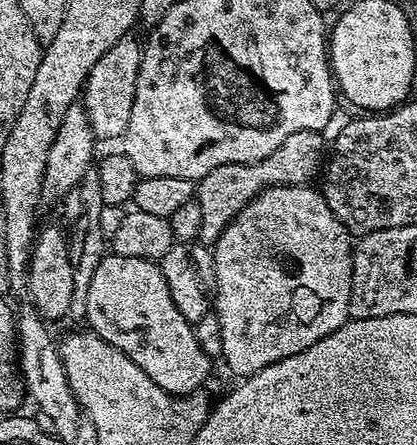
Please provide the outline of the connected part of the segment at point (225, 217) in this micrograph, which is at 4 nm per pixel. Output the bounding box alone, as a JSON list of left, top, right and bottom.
[195,130,327,247]

